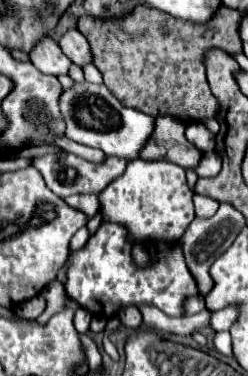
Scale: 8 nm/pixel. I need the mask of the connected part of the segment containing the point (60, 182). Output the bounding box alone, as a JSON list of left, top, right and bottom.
[30,153,128,199]

